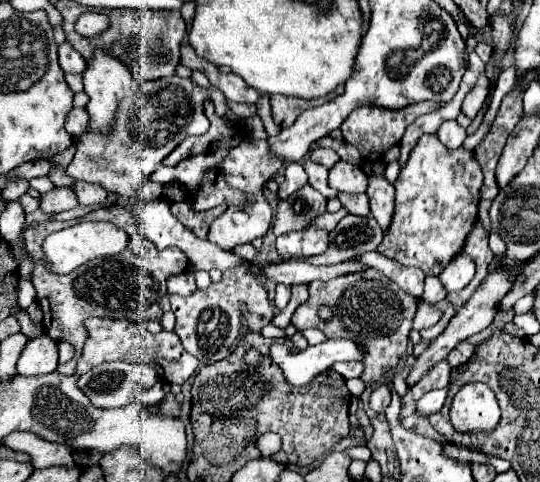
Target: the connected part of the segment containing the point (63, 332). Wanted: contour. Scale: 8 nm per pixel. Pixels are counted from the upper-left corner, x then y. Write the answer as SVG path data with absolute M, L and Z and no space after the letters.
M119 206L99 208L89 212L83 220L105 220L113 222L115 226L123 228L129 234L127 250L113 256L113 260L93 260L85 266L79 266L77 270L69 272L67 276L55 276L45 272L43 266L37 266L33 276L33 286L37 290L37 300L43 304L43 328L45 334L55 340L67 340L75 348L75 356L67 364L59 364L57 370L61 374L75 374L75 364L81 358L81 348L85 344L85 328L83 322L91 316L101 318L113 318L113 320L131 320L131 322L147 322L147 320L159 320L163 316L163 310L159 306L159 300L167 294L165 280L169 274L179 274L187 270L187 256L179 248L165 248L157 250L153 242L143 238L139 234L139 228L135 224L135 218L131 212Z

